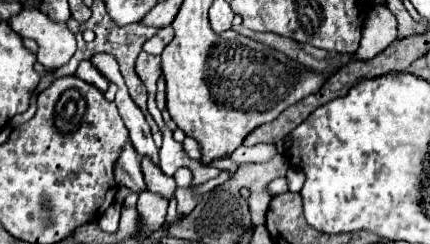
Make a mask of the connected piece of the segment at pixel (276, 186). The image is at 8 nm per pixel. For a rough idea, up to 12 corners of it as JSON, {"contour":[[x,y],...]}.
{"contour":[[286,177],[271,181],[267,187],[270,196],[288,191]]}

